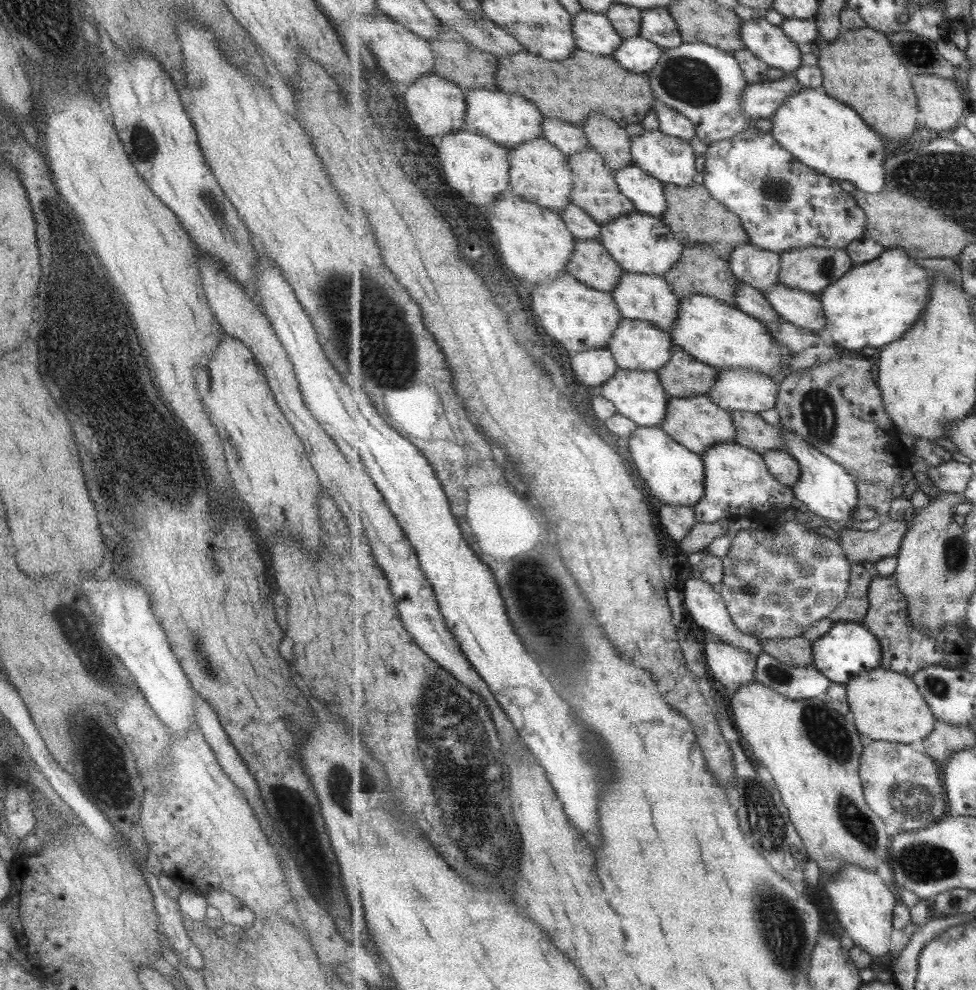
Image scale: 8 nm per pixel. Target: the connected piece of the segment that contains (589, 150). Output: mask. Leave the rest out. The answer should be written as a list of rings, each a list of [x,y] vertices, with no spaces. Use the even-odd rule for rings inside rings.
[[[590,144],[579,152],[569,155],[568,159],[574,176],[572,203],[584,208],[600,225],[610,223],[619,216],[629,215],[636,211],[634,201],[627,198],[619,188],[615,170],[606,164],[604,156]]]

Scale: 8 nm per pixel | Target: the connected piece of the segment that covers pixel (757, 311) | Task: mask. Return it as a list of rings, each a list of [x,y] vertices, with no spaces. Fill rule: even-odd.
[[[741,283],[736,290],[734,299],[736,300],[737,308],[762,321],[763,324],[785,322],[764,297],[763,291],[750,284]]]

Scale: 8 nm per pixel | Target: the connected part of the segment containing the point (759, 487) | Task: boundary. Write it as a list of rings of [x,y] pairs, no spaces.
[[[736,442],[710,448],[702,458],[706,463],[706,495],[694,506],[698,523],[747,516],[751,514],[749,510],[765,514],[779,508],[793,509],[791,502],[796,498],[793,487],[777,480],[761,453]]]

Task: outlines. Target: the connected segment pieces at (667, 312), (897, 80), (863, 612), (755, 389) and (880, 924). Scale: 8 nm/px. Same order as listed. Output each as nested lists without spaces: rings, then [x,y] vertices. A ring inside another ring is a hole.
[[[624,271],[622,278],[619,279],[618,286],[611,293],[623,317],[635,320],[648,320],[657,328],[663,329],[669,334],[673,331],[675,319],[678,319],[680,299],[664,276]]]
[[[868,26],[863,29],[843,30],[839,39],[829,44],[818,44],[816,49],[819,57],[818,65],[823,74],[822,89],[844,104],[851,104],[850,108],[855,108],[863,120],[871,124],[871,128],[875,128],[875,132],[879,132],[884,140],[907,142],[917,128],[921,113],[913,76],[906,65],[903,66],[902,57],[894,51],[895,46],[891,43],[891,38]]]
[[[862,563],[852,565],[852,577],[847,599],[829,616],[834,623],[841,621],[862,622],[864,620],[870,607],[870,588],[875,575],[875,572],[863,567]]]
[[[745,367],[721,369],[708,395],[715,404],[729,412],[758,413],[775,408],[780,395],[780,381]]]
[[[846,864],[838,875],[826,877],[826,886],[838,920],[855,946],[865,948],[873,958],[879,958],[891,952],[894,932],[894,910],[899,904],[897,891],[885,886],[883,878],[859,865]]]

